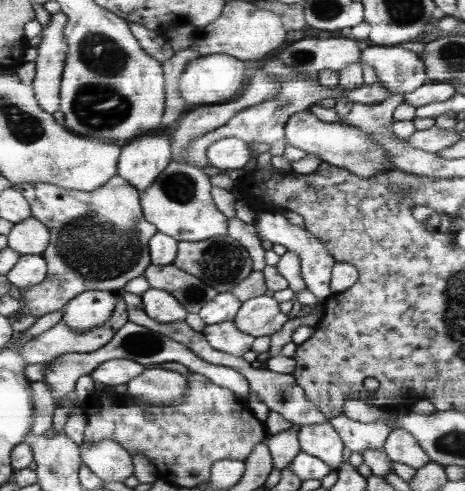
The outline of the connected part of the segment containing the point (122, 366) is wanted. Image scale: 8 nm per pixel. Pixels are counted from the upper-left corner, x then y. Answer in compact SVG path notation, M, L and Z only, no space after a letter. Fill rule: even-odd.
M112 359L101 364L91 375L96 382L108 385L129 383L137 376L144 375L148 367L141 361Z

